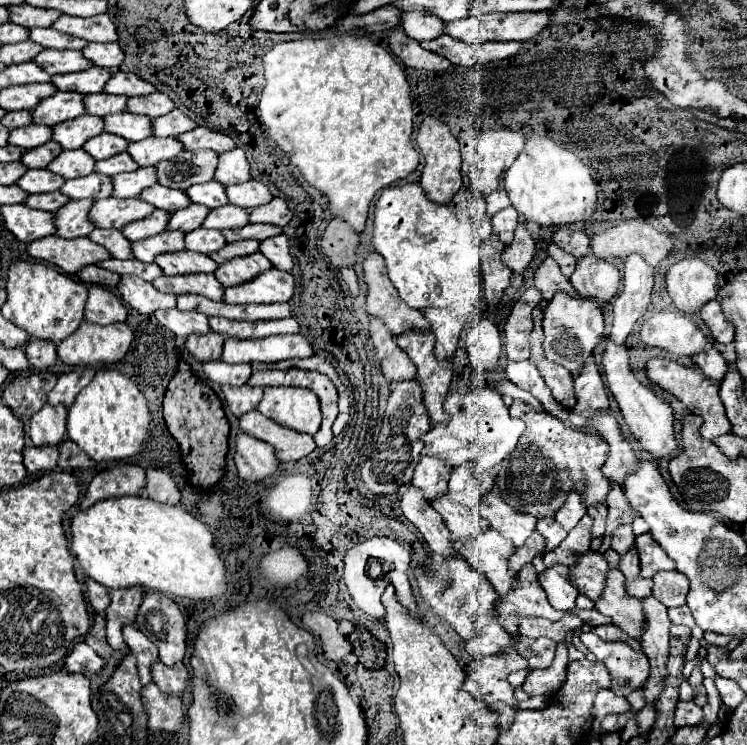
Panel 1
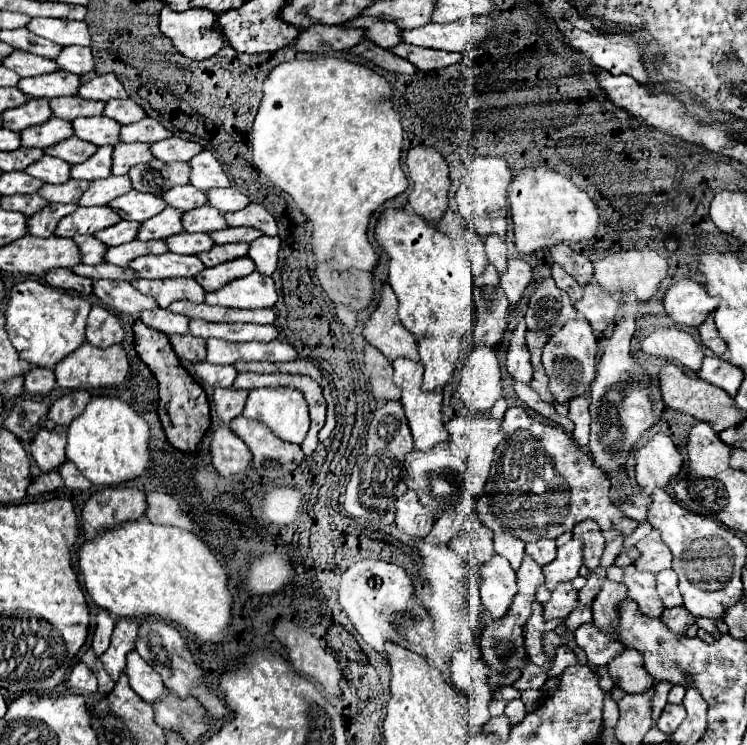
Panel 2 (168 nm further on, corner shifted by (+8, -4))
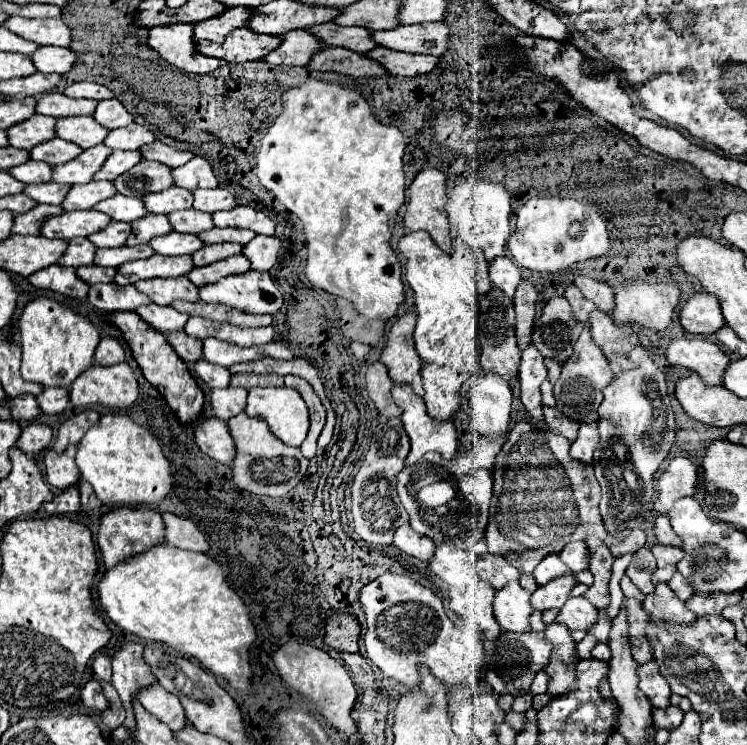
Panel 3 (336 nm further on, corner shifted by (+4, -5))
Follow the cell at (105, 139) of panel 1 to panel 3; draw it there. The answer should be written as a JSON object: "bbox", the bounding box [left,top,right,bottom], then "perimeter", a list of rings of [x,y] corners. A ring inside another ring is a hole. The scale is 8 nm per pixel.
{"bbox":[30,139,84,165],"perimeter":[[[50,139],[48,143],[42,143],[42,145],[36,145],[30,155],[32,159],[36,161],[46,161],[48,165],[60,165],[60,163],[68,163],[72,159],[76,159],[84,149],[78,147],[76,143],[70,143],[70,141],[64,141],[64,139]]]}

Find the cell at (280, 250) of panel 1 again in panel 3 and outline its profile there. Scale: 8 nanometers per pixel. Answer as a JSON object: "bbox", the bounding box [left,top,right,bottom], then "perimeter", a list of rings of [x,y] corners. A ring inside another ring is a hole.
{"bbox":[242,235,282,271],"perimeter":[[[256,235],[256,239],[252,239],[252,243],[244,245],[242,255],[248,257],[254,271],[268,271],[276,263],[280,247],[282,247],[282,239]]]}

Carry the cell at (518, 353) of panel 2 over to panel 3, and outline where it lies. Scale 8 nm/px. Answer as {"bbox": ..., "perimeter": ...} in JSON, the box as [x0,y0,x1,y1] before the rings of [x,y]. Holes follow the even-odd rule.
{"bbox":[518,343,546,421],"perimeter":[[[530,343],[522,351],[522,361],[518,369],[518,379],[520,379],[520,391],[522,391],[522,403],[526,411],[542,421],[542,401],[540,401],[540,385],[546,379],[546,367],[542,361],[540,351]]]}

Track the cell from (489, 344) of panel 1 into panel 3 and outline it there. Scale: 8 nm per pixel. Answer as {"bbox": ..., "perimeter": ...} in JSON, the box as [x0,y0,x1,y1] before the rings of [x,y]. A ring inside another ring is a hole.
{"bbox":[470,373,512,435],"perimeter":[[[480,373],[470,391],[470,427],[480,435],[504,435],[508,431],[512,391],[504,377]]]}

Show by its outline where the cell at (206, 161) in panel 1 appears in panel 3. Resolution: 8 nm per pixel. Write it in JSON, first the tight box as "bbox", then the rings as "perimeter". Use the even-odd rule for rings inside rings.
{"bbox":[114,161,174,197],"perimeter":[[[140,161],[130,171],[114,181],[118,193],[128,197],[144,197],[154,191],[164,191],[174,185],[172,167],[158,161]]]}

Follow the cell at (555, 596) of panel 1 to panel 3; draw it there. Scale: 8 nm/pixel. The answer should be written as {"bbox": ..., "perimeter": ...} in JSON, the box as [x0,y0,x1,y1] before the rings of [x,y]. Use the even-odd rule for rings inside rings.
{"bbox":[556,597,598,631],"perimeter":[[[568,597],[568,601],[556,617],[556,623],[566,625],[568,629],[586,631],[590,625],[596,623],[596,617],[598,609],[592,607],[592,603],[588,603],[586,597]]]}

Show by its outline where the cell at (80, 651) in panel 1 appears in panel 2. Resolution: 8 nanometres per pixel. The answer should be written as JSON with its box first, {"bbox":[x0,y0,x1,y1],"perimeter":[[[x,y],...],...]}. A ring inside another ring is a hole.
{"bbox":[68,664,98,692],"perimeter":[[[78,664],[68,680],[68,688],[78,688],[78,690],[86,690],[86,692],[96,692],[98,690],[98,682],[94,672],[86,666],[86,664]]]}

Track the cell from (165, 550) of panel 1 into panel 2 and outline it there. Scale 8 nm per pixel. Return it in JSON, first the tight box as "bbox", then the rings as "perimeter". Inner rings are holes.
{"bbox":[78,518,232,644],"perimeter":[[[140,518],[136,522],[126,522],[124,526],[116,526],[112,530],[106,530],[104,534],[100,534],[96,540],[88,540],[80,546],[78,550],[78,566],[80,566],[80,572],[84,576],[84,586],[86,586],[86,592],[90,594],[90,598],[94,600],[94,604],[98,608],[104,608],[108,610],[110,614],[116,614],[118,618],[156,618],[156,620],[164,620],[164,622],[170,622],[170,624],[178,624],[182,626],[184,630],[188,630],[192,636],[204,640],[204,642],[212,642],[212,644],[224,644],[232,638],[230,634],[230,620],[232,620],[232,596],[228,592],[228,586],[226,586],[226,572],[222,568],[222,564],[214,558],[214,554],[208,550],[208,546],[196,538],[192,532],[186,532],[186,530],[180,530],[180,528],[174,528],[174,526],[154,526],[152,522],[148,522],[146,518]]]}

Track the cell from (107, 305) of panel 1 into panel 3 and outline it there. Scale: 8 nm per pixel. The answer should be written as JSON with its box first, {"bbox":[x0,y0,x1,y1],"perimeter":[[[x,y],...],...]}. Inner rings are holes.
{"bbox":[94,335,124,365],"perimeter":[[[102,335],[100,343],[96,347],[96,355],[94,355],[96,363],[100,365],[112,365],[112,363],[120,363],[124,361],[124,347],[120,345],[120,341],[112,335]]]}

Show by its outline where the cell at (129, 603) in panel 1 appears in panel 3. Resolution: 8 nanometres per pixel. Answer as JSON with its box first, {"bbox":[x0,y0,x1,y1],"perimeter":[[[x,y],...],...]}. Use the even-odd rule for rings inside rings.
{"bbox":[112,641,156,729],"perimeter":[[[128,641],[120,651],[112,657],[112,687],[118,691],[122,705],[126,707],[126,721],[124,725],[134,729],[134,715],[132,715],[132,697],[138,693],[140,687],[152,685],[156,679],[150,667],[142,659],[144,645],[138,641]]]}

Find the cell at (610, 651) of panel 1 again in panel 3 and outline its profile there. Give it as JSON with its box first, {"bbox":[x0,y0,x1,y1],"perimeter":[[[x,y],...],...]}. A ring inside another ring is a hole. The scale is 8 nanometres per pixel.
{"bbox":[640,667,670,707],"perimeter":[[[648,667],[644,673],[640,673],[640,691],[650,699],[654,707],[668,707],[670,705],[670,687],[668,681],[660,675],[660,671]]]}

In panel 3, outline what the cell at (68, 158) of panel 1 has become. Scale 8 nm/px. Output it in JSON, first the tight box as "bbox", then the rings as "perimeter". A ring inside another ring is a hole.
{"bbox":[10,159,52,183],"perimeter":[[[30,159],[28,163],[24,165],[18,165],[18,167],[12,167],[10,171],[16,179],[24,181],[24,183],[48,183],[52,181],[52,165],[44,163],[44,161],[34,161]]]}

